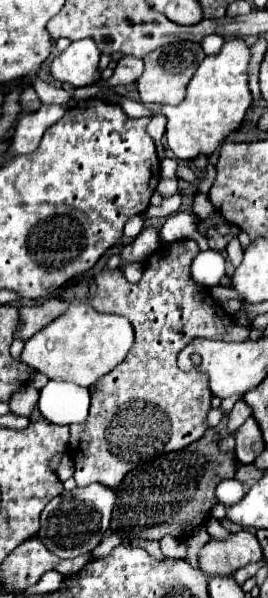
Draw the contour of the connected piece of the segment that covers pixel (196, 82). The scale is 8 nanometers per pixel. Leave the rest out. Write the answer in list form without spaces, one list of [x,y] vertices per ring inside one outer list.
[[[242,39],[226,41],[218,55],[206,57],[200,63],[196,75],[188,85],[186,99],[180,105],[162,107],[162,115],[166,115],[168,119],[166,141],[170,151],[178,159],[196,159],[198,155],[210,157],[226,137],[230,137],[242,127],[246,111],[252,105],[246,75],[248,61],[250,51]]]

